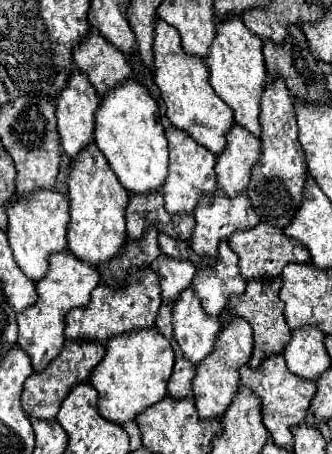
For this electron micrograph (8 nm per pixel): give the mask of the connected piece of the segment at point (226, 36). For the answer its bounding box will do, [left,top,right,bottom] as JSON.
[205,17,267,137]

